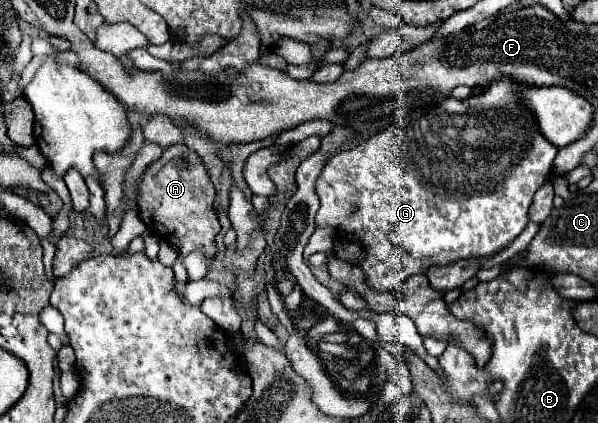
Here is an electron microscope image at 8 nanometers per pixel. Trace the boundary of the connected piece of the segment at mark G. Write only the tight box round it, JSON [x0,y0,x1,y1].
[315,80,557,292]

